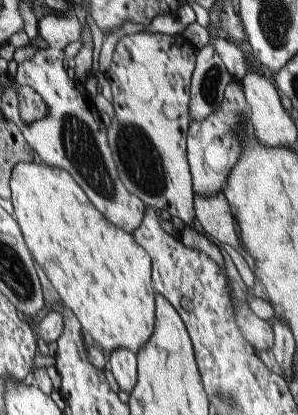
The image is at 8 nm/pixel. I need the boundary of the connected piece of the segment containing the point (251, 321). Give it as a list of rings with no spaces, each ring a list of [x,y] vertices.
[[[223,254],[223,268],[221,268],[223,280],[225,280],[225,288],[227,294],[231,296],[231,306],[233,306],[233,320],[241,332],[241,336],[247,340],[247,344],[251,344],[253,350],[261,352],[273,346],[273,332],[271,326],[265,320],[259,320],[247,306],[247,296],[249,296],[249,288],[245,288],[245,284],[241,282],[233,262],[229,256]]]

